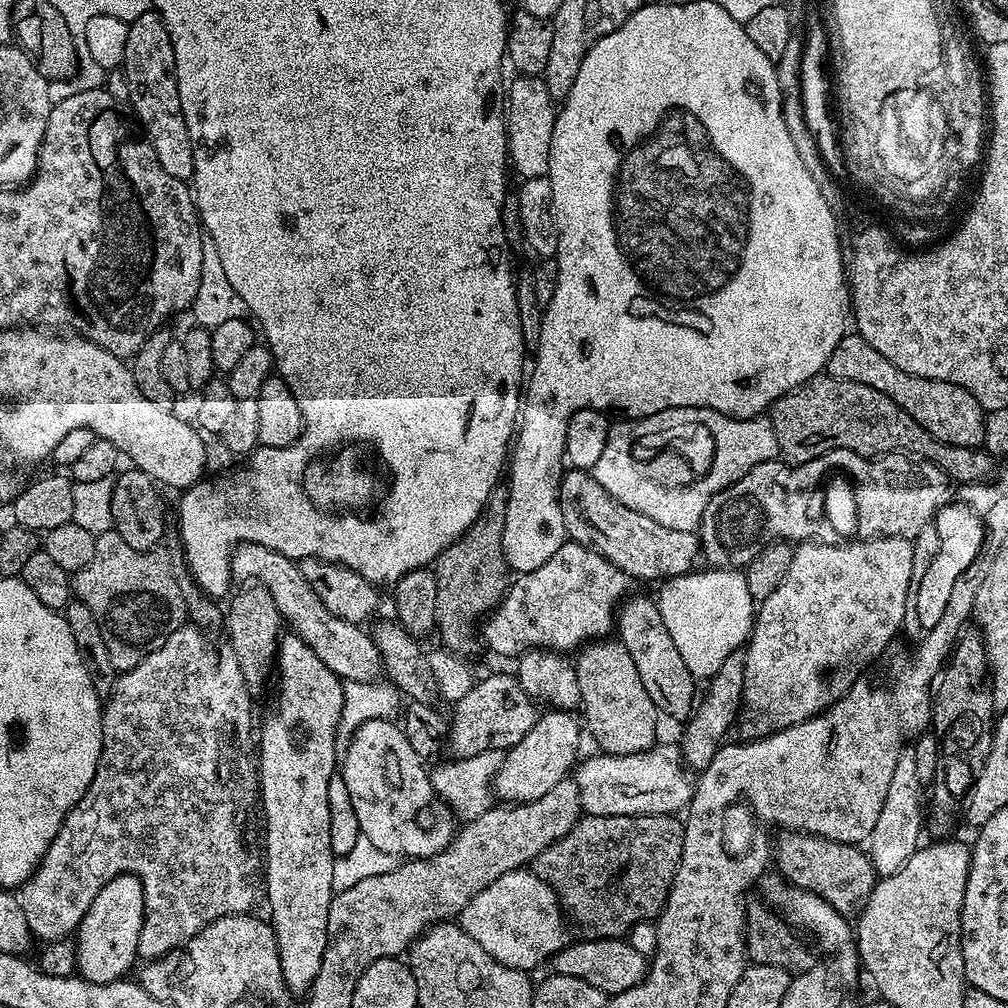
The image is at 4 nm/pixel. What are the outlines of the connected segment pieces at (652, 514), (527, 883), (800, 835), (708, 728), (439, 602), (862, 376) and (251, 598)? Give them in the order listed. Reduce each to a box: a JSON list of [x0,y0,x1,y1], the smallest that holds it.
[[617,410,780,532],[458,870,566,973],[774,830,878,914],[679,647,745,772],[433,485,510,654],[827,334,984,448],[226,584,282,694]]

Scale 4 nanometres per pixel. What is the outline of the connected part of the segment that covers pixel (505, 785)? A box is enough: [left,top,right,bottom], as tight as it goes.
[492,710,582,804]

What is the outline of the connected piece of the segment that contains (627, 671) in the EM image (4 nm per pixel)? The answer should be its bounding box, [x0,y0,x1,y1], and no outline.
[575,638,660,755]

